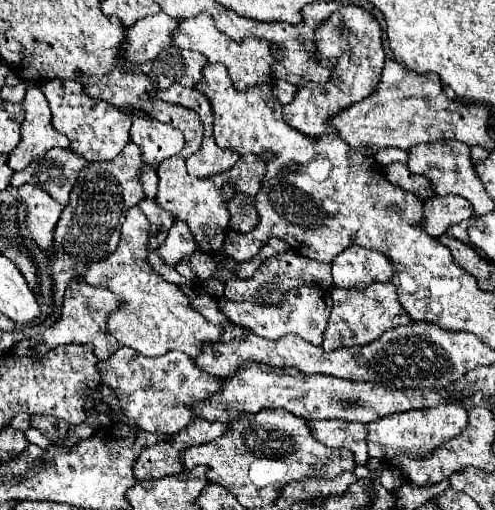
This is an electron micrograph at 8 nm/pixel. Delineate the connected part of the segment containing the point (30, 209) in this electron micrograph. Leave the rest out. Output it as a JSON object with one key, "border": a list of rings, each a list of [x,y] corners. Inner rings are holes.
{"border":[[[21,185],[17,187],[19,201],[25,205],[25,225],[31,237],[41,245],[47,247],[51,253],[51,239],[53,239],[53,225],[61,215],[61,205],[53,201],[43,189],[35,185]]]}

